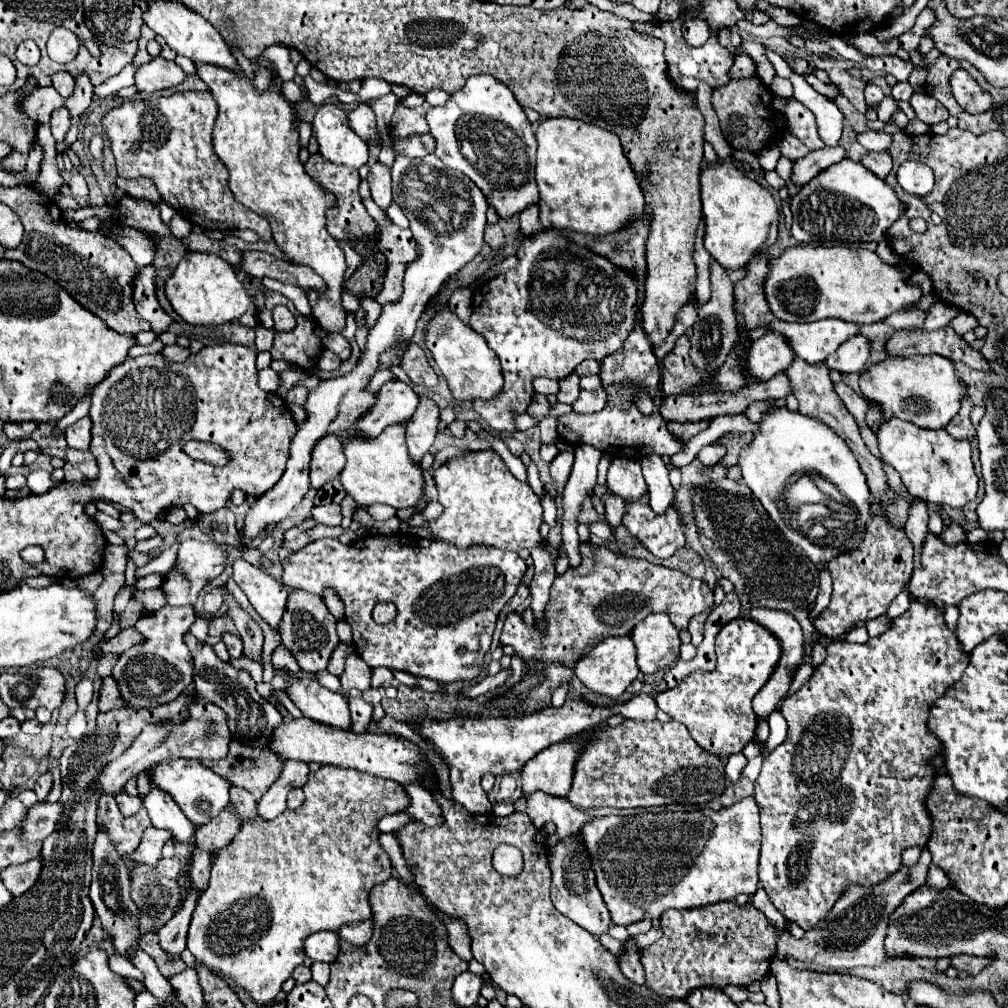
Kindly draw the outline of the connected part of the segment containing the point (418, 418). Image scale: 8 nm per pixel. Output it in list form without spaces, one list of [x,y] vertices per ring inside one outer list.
[[[420,397],[420,403],[414,415],[404,423],[406,427],[406,443],[414,461],[420,463],[422,455],[432,447],[434,437],[438,433],[440,411],[432,397]]]

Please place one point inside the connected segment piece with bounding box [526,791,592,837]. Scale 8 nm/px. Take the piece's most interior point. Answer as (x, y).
(541, 808)

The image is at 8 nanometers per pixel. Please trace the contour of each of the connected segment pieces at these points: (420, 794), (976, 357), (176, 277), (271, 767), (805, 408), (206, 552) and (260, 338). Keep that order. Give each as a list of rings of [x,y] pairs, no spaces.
[[[408,785],[408,793],[412,793],[412,809],[406,809],[410,815],[414,815],[426,827],[438,827],[444,823],[442,809],[426,787]]]
[[[950,325],[940,329],[900,329],[888,341],[888,351],[894,357],[912,355],[942,355],[950,361],[962,361],[974,369],[988,369],[986,359],[972,349],[962,335],[958,335]]]
[[[198,251],[184,253],[174,275],[166,281],[166,295],[174,311],[184,321],[206,327],[234,321],[252,305],[250,295],[236,277],[236,269],[214,253],[198,253]]]
[[[230,741],[228,755],[222,761],[200,759],[204,765],[222,773],[232,785],[250,791],[260,799],[282,771],[282,759],[272,757],[268,749],[254,749],[240,741]]]
[[[796,357],[796,359],[792,361],[792,365],[790,365],[788,369],[784,369],[784,373],[786,373],[788,381],[790,381],[790,387],[792,387],[794,397],[800,401],[800,407],[798,407],[800,413],[812,415],[812,417],[820,417],[820,421],[824,421],[826,425],[830,425],[832,429],[836,429],[836,435],[846,441],[846,445],[848,445],[850,451],[854,453],[856,461],[860,463],[860,469],[864,471],[864,475],[866,475],[866,479],[868,479],[870,493],[876,497],[876,501],[888,503],[888,499],[882,495],[882,491],[886,489],[886,473],[882,471],[882,461],[876,459],[876,457],[868,451],[864,439],[860,437],[860,429],[858,429],[854,417],[848,413],[848,409],[844,407],[842,399],[840,399],[840,397],[836,395],[836,391],[834,391],[834,383],[830,381],[830,375],[828,375],[830,371],[828,371],[828,367],[826,367],[824,363],[812,365],[812,363],[806,363],[804,359]]]
[[[194,539],[182,541],[178,549],[178,557],[176,557],[176,569],[166,573],[166,581],[162,585],[166,591],[168,605],[194,605],[204,585],[224,571],[226,555],[228,555],[228,545],[218,545],[212,541],[202,543]]]
[[[264,325],[256,327],[256,349],[258,351],[270,351],[274,341],[274,329],[266,329]]]

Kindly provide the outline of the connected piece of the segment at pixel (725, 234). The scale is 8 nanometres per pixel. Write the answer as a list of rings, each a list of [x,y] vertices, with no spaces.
[[[732,161],[712,163],[702,167],[700,175],[702,187],[702,211],[706,217],[706,237],[704,245],[708,253],[724,269],[746,267],[764,247],[768,239],[776,239],[778,233],[778,205],[770,191],[758,181],[748,179]]]

